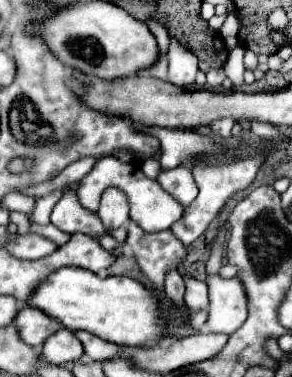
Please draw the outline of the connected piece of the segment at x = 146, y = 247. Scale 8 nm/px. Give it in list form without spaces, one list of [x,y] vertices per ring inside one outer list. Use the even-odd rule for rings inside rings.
[[[130,220],[126,242],[132,246],[134,258],[156,290],[162,290],[166,272],[170,268],[176,268],[186,258],[186,246],[182,246],[180,240],[172,238],[170,230],[146,234],[136,222]]]

